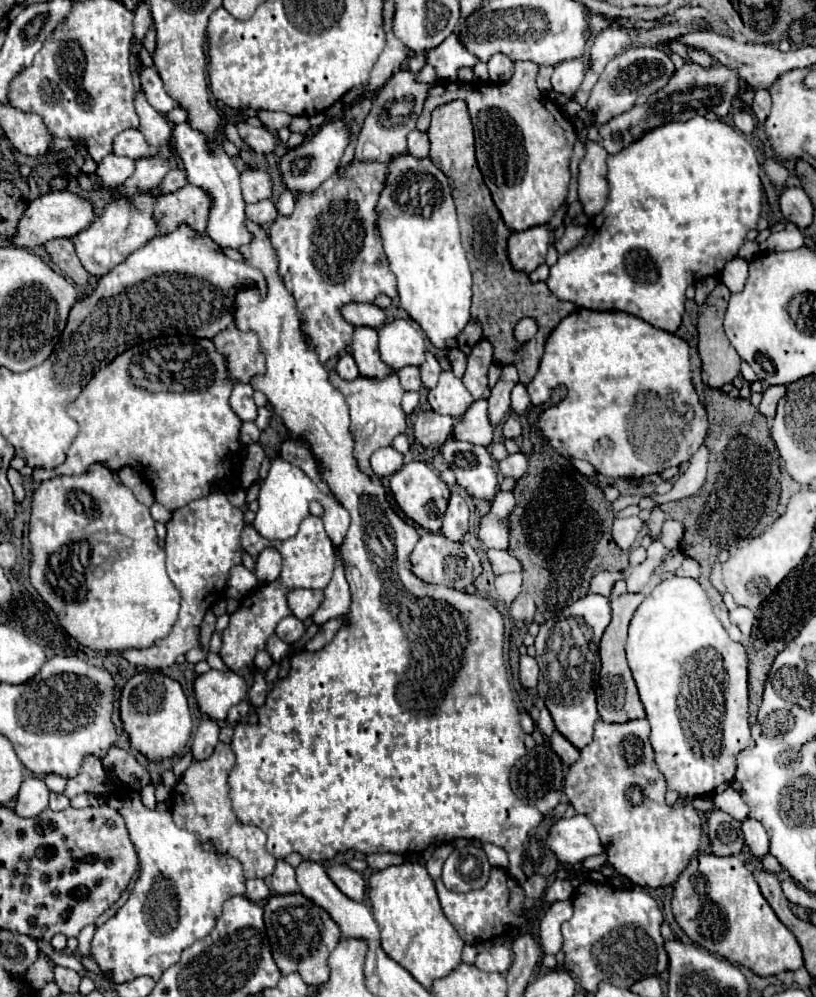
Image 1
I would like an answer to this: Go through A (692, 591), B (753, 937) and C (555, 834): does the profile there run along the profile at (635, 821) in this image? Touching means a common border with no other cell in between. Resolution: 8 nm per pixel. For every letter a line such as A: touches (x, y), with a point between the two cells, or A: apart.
A: touches (654, 754)
B: touches (686, 867)
C: touches (594, 828)

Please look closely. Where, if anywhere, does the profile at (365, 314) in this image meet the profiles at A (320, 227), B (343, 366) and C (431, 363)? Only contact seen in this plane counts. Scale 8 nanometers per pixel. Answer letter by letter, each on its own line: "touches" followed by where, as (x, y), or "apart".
A: touches (350, 303)
B: apart
C: apart

